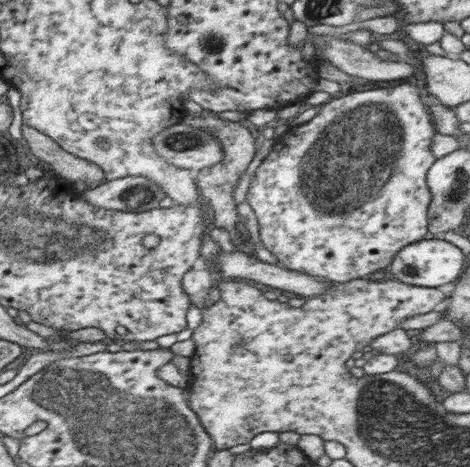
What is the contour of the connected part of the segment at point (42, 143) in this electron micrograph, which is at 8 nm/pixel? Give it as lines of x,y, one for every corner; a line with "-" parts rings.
27,124
21,126
21,132
32,154
40,161
48,163
59,178
72,184
85,180
91,188
106,180
104,170
100,166
66,152
53,137
46,136

